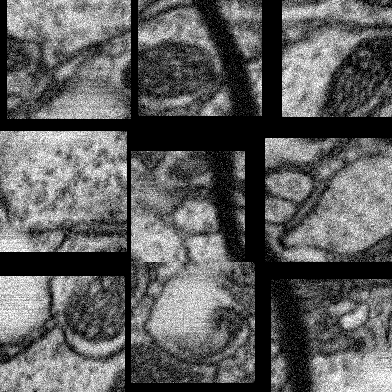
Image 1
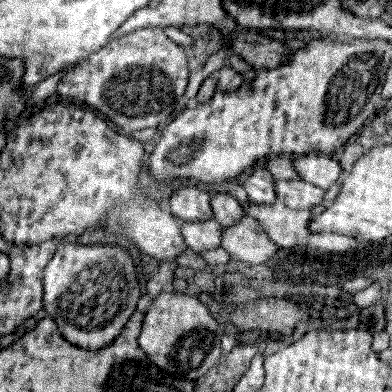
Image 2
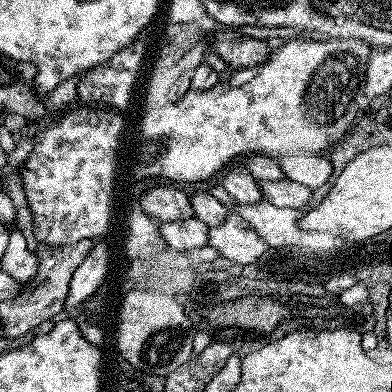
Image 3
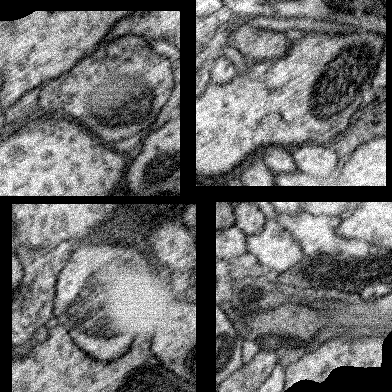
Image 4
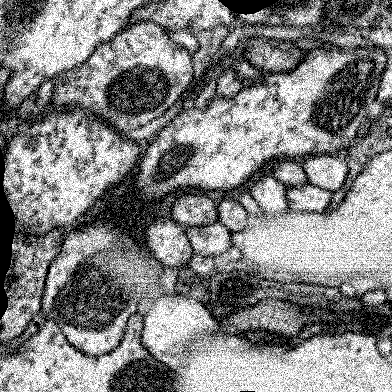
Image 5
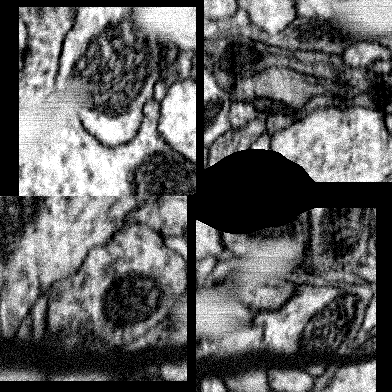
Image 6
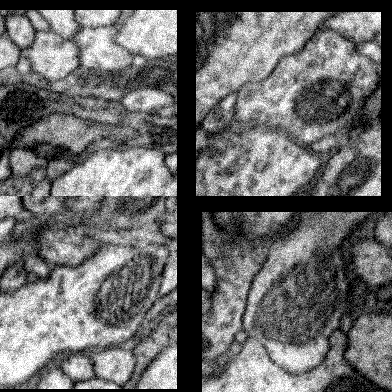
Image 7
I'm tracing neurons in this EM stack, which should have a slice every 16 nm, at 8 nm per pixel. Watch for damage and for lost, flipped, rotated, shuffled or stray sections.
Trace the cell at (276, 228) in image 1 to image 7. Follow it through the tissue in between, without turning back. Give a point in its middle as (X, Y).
(97, 50)

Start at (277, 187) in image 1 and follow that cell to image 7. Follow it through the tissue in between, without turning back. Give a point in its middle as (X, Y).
(117, 365)

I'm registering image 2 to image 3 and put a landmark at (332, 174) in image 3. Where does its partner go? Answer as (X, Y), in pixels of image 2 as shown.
(342, 175)

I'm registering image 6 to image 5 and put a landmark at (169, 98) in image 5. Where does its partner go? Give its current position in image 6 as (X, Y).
(163, 308)

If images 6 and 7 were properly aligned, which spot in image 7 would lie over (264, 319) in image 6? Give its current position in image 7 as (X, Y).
(61, 272)

